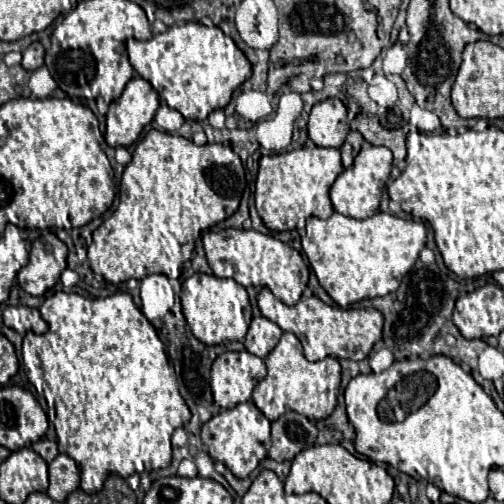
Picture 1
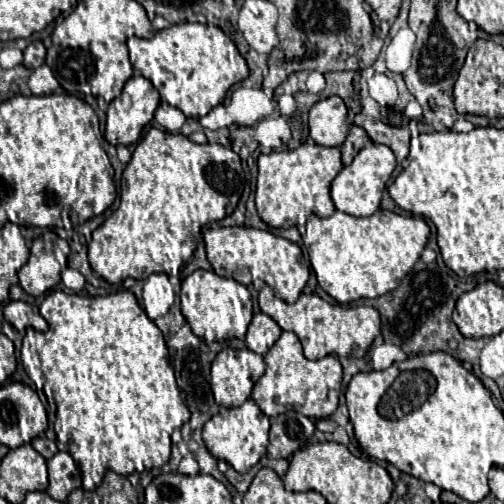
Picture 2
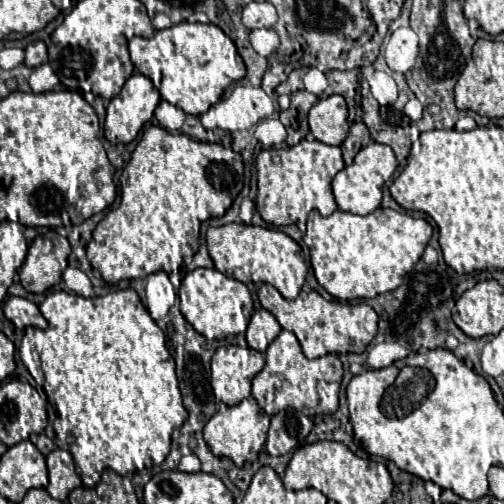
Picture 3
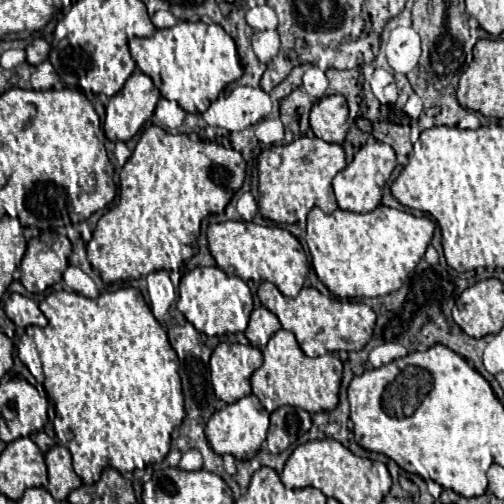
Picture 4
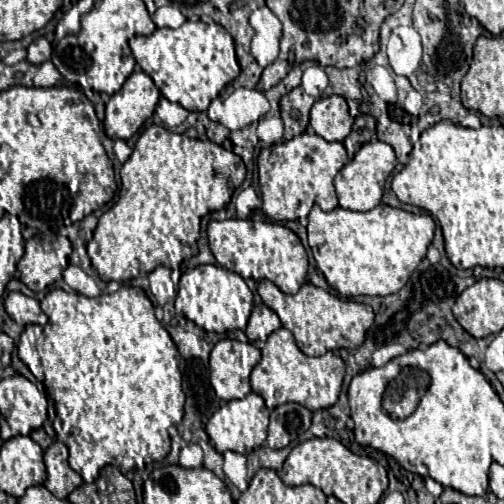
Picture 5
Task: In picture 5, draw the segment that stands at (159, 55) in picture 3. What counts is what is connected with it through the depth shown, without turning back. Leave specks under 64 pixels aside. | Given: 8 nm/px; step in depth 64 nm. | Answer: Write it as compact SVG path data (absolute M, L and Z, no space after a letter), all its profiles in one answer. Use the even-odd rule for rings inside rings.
M186 20L178 30L158 28L150 36L134 36L130 48L136 62L154 80L162 96L194 112L206 110L220 90L240 74L232 36L220 24Z

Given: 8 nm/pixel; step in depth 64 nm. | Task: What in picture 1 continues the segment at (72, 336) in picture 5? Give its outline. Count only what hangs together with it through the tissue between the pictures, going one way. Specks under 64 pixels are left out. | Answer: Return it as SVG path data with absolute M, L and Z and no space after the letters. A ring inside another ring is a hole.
M54 292L52 296L48 296L44 300L44 304L40 306L40 314L42 318L48 322L48 332L37 335L29 331L24 336L22 342L21 355L25 367L28 380L33 384L40 396L44 397L47 403L46 414L48 420L53 424L58 436L58 450L66 452L70 458L76 460L78 468L80 468L80 486L84 492L88 494L96 494L100 492L104 480L108 478L110 472L120 474L122 478L128 478L134 472L141 474L144 471L158 470L158 468L166 468L172 460L172 432L180 426L184 426L190 420L190 410L184 402L184 398L178 392L178 382L176 382L176 374L174 368L168 366L168 356L166 356L166 348L164 342L158 338L156 328L146 320L146 316L136 308L132 296L128 292L118 292L114 296L108 298L84 298L80 294L66 294L66 292Z

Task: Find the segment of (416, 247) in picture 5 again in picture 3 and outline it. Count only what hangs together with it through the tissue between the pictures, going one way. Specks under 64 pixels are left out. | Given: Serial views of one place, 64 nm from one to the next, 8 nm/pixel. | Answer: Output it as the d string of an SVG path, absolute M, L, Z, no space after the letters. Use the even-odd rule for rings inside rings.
M378 208L368 216L342 210L336 210L332 216L320 216L320 212L312 210L304 244L310 248L310 262L320 286L338 300L356 300L396 290L422 258L430 236L432 226L424 218L390 208Z

